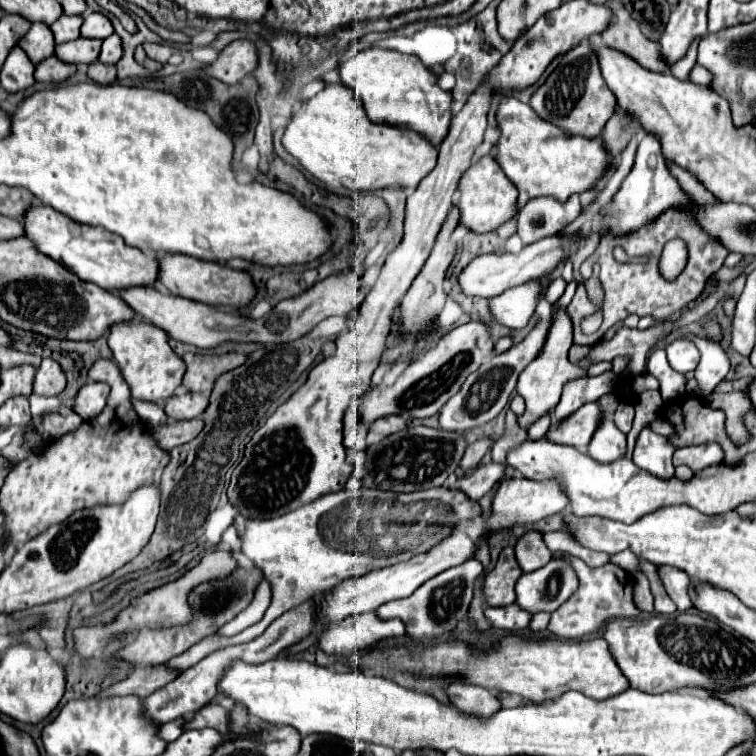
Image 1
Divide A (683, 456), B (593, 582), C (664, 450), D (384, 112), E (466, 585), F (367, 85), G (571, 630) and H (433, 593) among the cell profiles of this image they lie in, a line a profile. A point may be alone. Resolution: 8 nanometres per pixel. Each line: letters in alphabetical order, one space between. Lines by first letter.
A
B G
C
D F
E H

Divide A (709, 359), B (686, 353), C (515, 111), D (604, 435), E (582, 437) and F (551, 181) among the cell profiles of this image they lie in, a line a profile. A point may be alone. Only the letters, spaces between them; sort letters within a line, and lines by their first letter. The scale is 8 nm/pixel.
A
B
C F
D
E

